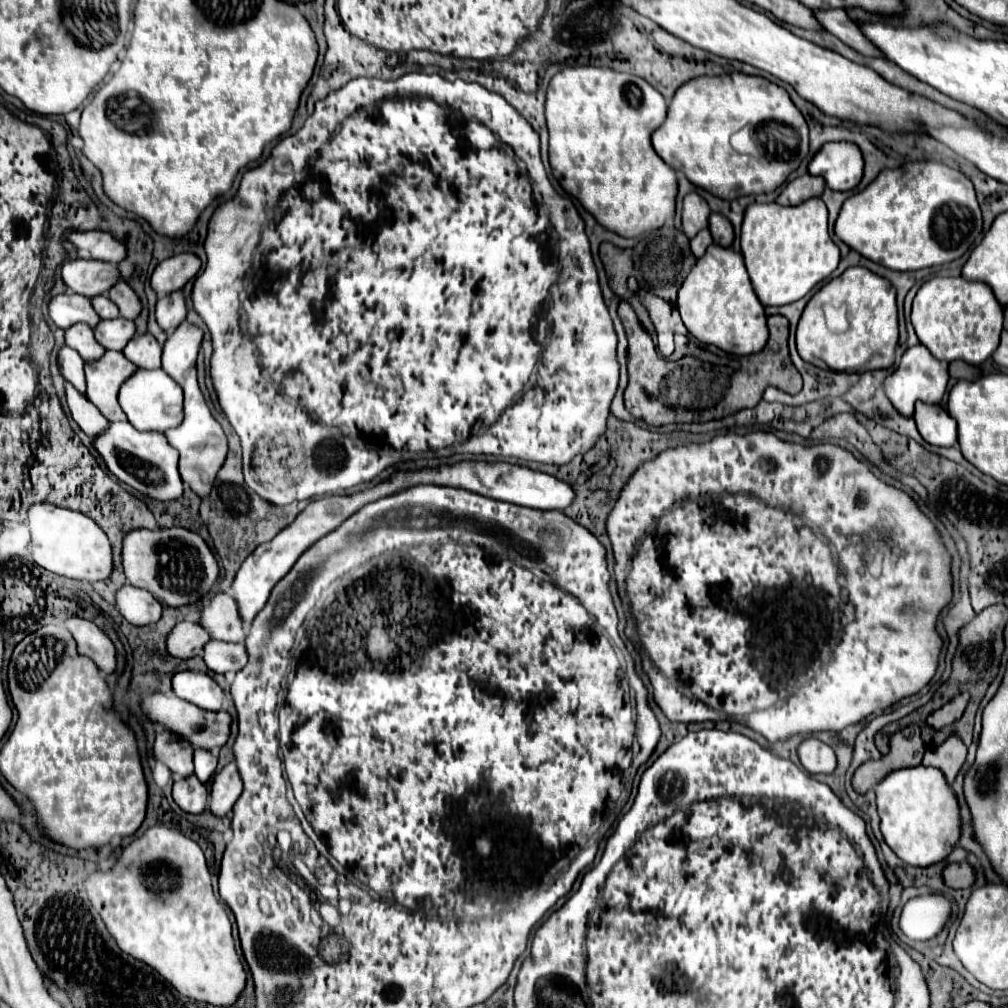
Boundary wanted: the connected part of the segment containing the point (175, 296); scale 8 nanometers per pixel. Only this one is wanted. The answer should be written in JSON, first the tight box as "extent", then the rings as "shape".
{"extent":[155,292,187,334],"shape":[[[173,292],[157,300],[155,320],[163,332],[171,334],[185,320],[185,316],[187,316],[187,308],[185,308],[185,300],[181,292]]]}

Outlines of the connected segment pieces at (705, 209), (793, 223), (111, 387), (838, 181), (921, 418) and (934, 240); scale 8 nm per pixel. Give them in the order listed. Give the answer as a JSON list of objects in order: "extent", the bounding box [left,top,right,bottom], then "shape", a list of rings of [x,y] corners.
[{"extent":[683,192,711,238],"shape":[[[689,192],[683,198],[683,232],[685,232],[685,236],[693,238],[699,230],[707,228],[709,214],[711,214],[711,208],[707,206],[707,202],[697,192]]]},{"extent":[741,198,839,306],"shape":[[[809,198],[799,206],[751,204],[741,228],[741,252],[763,306],[785,306],[801,300],[839,264],[839,248],[827,232],[827,206],[821,198]]]},{"extent":[85,350,135,420],"shape":[[[107,350],[97,360],[85,362],[85,380],[87,380],[87,398],[99,408],[107,420],[127,420],[125,412],[117,402],[117,392],[121,382],[133,374],[135,364],[129,362],[123,352]]]},{"extent":[809,142,863,190],"shape":[[[829,142],[809,162],[809,174],[821,176],[831,190],[853,190],[863,176],[861,152],[849,142]]]},{"extent":[913,402,957,448],"shape":[[[917,402],[913,420],[917,422],[917,430],[925,442],[945,448],[957,444],[957,422],[945,408],[925,406],[925,402]]]},{"extent":[835,162,981,270],"shape":[[[911,162],[895,170],[883,170],[865,190],[845,200],[835,222],[835,234],[861,256],[891,270],[921,270],[961,258],[981,234],[981,210],[973,184],[959,170],[941,162]]]}]

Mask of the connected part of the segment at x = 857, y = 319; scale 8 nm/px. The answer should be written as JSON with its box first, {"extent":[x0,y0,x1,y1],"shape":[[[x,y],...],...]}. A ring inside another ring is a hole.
{"extent":[797,268,899,372],"shape":[[[847,268],[839,278],[827,282],[813,294],[803,310],[797,326],[797,352],[805,362],[825,364],[837,372],[865,372],[889,368],[895,360],[895,346],[899,340],[897,330],[897,304],[895,288],[889,280],[873,274],[867,268]],[[823,304],[847,306],[847,332],[831,332],[825,322]]]}

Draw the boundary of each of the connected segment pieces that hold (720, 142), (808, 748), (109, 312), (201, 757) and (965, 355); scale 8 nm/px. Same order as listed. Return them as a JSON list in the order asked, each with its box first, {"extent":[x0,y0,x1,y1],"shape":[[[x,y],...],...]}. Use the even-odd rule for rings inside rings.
[{"extent":[653,74,809,200],"shape":[[[723,74],[723,76],[699,76],[695,80],[685,82],[675,92],[665,122],[653,132],[653,148],[655,152],[677,172],[683,172],[689,182],[695,186],[711,192],[717,198],[723,200],[735,200],[739,196],[747,194],[767,194],[773,192],[777,186],[781,186],[787,176],[801,164],[801,160],[809,152],[809,136],[807,136],[807,122],[803,114],[795,108],[789,94],[779,88],[777,84],[767,82],[761,76],[747,76],[747,74]],[[769,120],[769,148],[765,154],[765,160],[757,160],[751,156],[739,156],[729,144],[729,138],[741,130],[743,126],[757,126]]]},{"extent":[797,738,837,774],"shape":[[[805,738],[797,746],[797,754],[799,754],[803,768],[811,774],[829,774],[837,766],[833,748],[817,738]]]},{"extent":[91,294,119,318],"shape":[[[103,294],[91,298],[91,306],[97,310],[99,318],[117,318],[119,316],[117,306],[107,296],[103,296]]]},{"extent":[193,750,217,784],"shape":[[[195,750],[193,762],[195,762],[195,776],[205,784],[217,768],[217,756],[209,750]]]},{"extent":[911,278,1003,364],"shape":[[[933,278],[919,288],[913,300],[911,324],[919,342],[937,360],[963,360],[969,364],[981,364],[999,346],[1003,308],[995,300],[989,286],[981,282],[967,282],[963,278]]]}]

